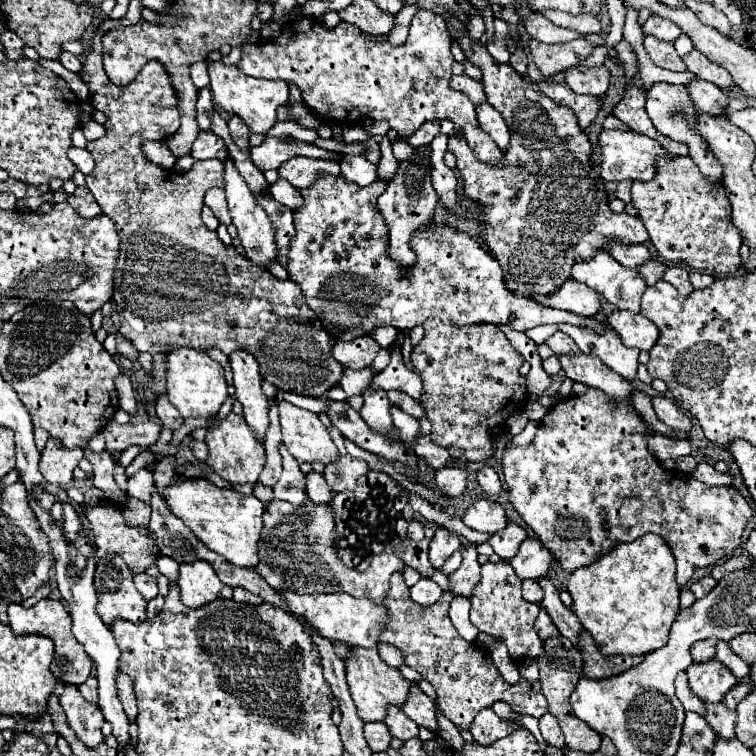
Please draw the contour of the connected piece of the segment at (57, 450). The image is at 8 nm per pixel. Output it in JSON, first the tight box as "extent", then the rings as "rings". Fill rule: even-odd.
{"extent":[39,439,85,487],"rings":[[[49,439],[39,461],[41,475],[55,485],[67,487],[73,481],[73,469],[79,465],[79,461],[85,457],[85,451],[81,447],[77,449],[63,449],[57,439]]]}

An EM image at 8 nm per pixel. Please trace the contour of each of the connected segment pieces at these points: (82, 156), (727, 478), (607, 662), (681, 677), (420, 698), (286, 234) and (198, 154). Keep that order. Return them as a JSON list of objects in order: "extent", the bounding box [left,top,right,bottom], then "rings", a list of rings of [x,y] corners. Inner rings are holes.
[{"extent":[69,147,95,175],"rings":[[[71,147],[69,149],[69,159],[73,159],[73,163],[77,163],[77,169],[85,175],[91,175],[95,171],[95,161],[93,161],[93,157],[87,149]]]},{"extent":[691,463,731,487],"rings":[[[699,463],[693,471],[691,471],[691,477],[695,477],[697,481],[713,487],[713,485],[731,485],[731,475],[727,473],[719,473],[715,467],[707,465],[707,463]]]},{"extent":[579,631,643,679],"rings":[[[581,631],[579,639],[581,639],[579,649],[581,649],[581,655],[583,655],[585,677],[605,679],[605,677],[617,675],[617,673],[621,673],[629,667],[635,667],[643,659],[643,655],[611,655],[611,657],[601,655],[597,645],[593,645],[593,637],[591,637],[589,631]]]},{"extent":[675,672,705,716],"rings":[[[681,672],[675,679],[676,695],[685,711],[696,712],[702,716],[705,713],[704,702],[693,695],[688,687],[688,678],[685,672]]]},{"extent":[401,683,437,731],"rings":[[[411,683],[409,687],[409,695],[405,699],[405,703],[401,705],[401,711],[411,717],[417,725],[429,727],[433,731],[437,731],[437,721],[435,721],[435,705],[433,701],[419,689],[417,683]]]},{"extent":[255,195,295,267],"rings":[[[271,195],[267,197],[255,197],[257,203],[265,209],[269,215],[273,229],[275,229],[275,245],[277,245],[277,261],[287,267],[289,263],[289,243],[291,237],[295,235],[295,225],[293,225],[293,211],[281,203],[277,203]]]},{"extent":[191,131,225,161],"rings":[[[201,131],[193,143],[193,149],[191,149],[191,157],[195,161],[201,161],[201,159],[213,159],[217,157],[219,151],[225,149],[225,143],[219,135],[211,133],[211,131]]]}]

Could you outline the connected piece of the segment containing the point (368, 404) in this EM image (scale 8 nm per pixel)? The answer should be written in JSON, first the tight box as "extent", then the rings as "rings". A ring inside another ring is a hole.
{"extent":[359,387,395,439],"rings":[[[369,387],[363,391],[363,399],[365,399],[365,405],[363,409],[359,411],[359,415],[363,417],[363,421],[383,433],[387,439],[395,439],[393,437],[393,421],[391,421],[391,403],[387,399],[387,393],[385,391],[371,391]]]}

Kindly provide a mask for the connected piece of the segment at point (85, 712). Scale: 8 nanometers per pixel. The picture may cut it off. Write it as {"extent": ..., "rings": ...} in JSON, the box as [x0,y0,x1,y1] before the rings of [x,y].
{"extent":[59,685,105,747],"rings":[[[73,685],[63,687],[63,693],[61,693],[59,701],[61,701],[61,707],[63,707],[63,711],[67,715],[67,721],[69,721],[71,729],[75,731],[75,735],[85,745],[97,747],[103,741],[101,727],[105,723],[105,717],[101,713],[99,705],[83,699],[79,689],[73,687]]]}

